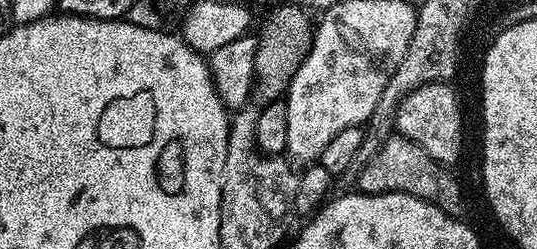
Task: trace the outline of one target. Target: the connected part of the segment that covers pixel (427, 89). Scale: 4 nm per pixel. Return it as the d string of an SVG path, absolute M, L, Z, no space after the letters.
M447 82L427 83L408 92L396 108L394 127L410 141L422 145L430 157L445 165L453 165L460 159L464 147L464 119L460 116L460 99L448 88Z

